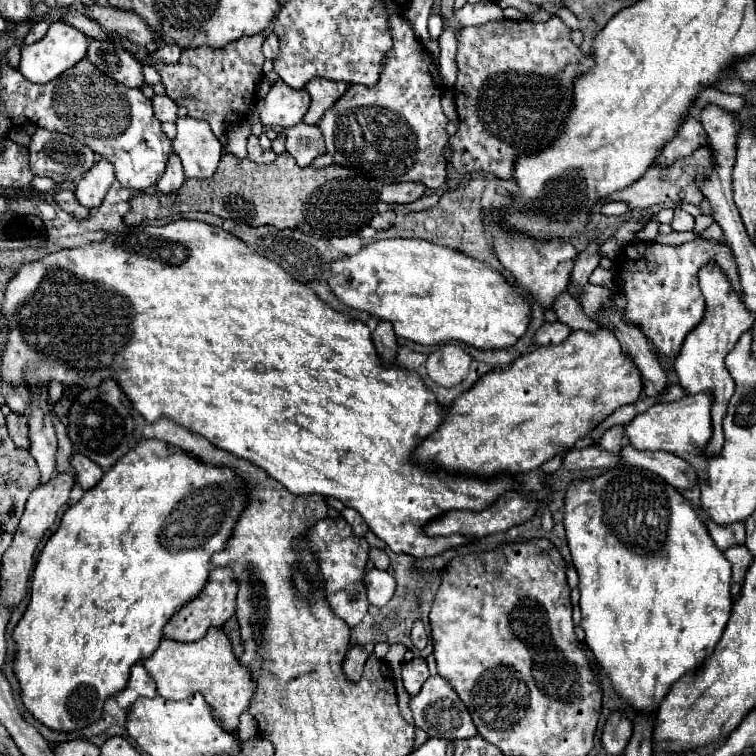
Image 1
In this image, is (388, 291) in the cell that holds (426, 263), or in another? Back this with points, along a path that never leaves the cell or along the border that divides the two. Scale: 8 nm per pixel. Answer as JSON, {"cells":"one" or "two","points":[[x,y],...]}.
{"cells":"one","points":[[418,269]]}

